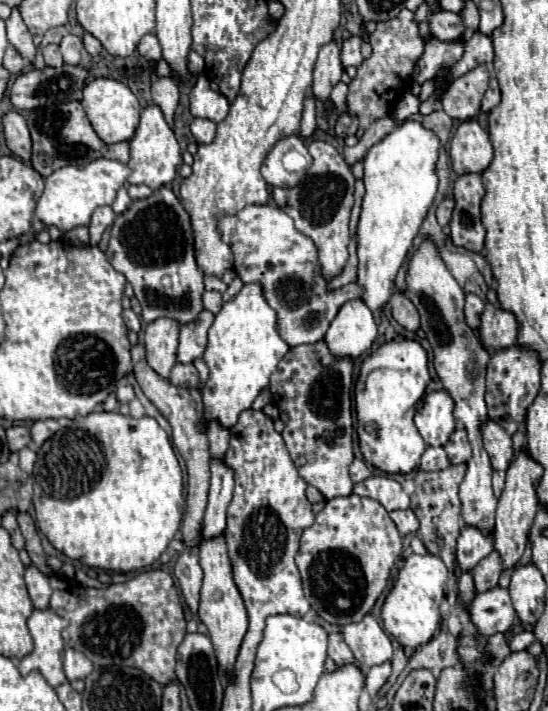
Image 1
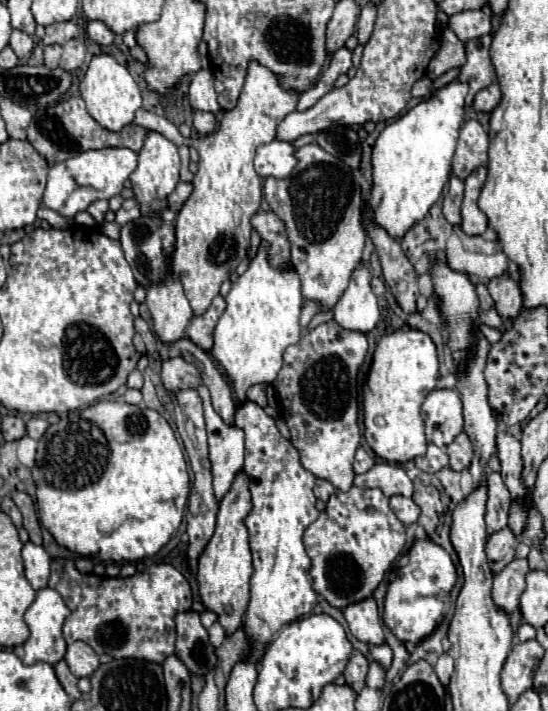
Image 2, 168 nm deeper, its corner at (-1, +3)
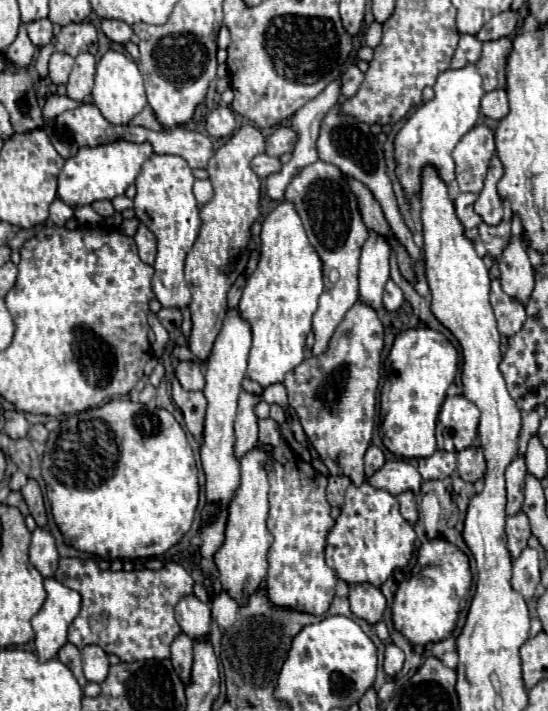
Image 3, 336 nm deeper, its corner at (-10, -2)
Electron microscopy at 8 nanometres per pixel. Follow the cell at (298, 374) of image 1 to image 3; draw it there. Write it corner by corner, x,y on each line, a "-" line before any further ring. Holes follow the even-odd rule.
356,300
336,328
328,350
322,356
304,360
288,372
284,380
288,404
298,412
302,428
328,472
334,476
348,476
356,486
366,480
362,458
374,430
382,348
384,330
378,312

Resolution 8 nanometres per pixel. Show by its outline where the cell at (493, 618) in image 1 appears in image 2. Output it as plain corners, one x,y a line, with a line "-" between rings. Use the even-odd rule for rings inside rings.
513,559
499,575
495,575
491,597
495,597
495,605
505,613
513,613
519,607
519,595
525,589
527,571
527,559

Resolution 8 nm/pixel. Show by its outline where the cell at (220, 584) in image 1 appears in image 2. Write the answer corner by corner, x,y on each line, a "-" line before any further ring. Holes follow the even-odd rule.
239,473
233,481
231,491
223,497
217,513
217,525
211,541
207,543
205,551
199,557
199,569
197,569
197,583
199,583
199,595
207,611
213,611
219,617
221,627
225,629
225,635
235,633
243,625
243,615
249,603
249,579
253,573
251,565
251,551
247,541
247,529
243,525
243,519
247,517
251,509
251,497
247,489
247,477
245,473

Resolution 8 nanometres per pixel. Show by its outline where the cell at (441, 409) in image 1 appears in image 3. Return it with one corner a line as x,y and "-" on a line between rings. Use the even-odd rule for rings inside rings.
464,396
446,398
436,424
438,448
460,452
472,446
478,434
478,418
480,418
478,408

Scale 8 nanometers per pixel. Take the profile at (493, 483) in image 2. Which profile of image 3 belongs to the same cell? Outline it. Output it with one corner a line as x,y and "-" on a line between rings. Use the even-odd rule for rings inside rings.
516,456
510,466
506,468
506,490
508,490
508,504
506,512
516,514
524,502
524,478
526,478
526,460
524,456

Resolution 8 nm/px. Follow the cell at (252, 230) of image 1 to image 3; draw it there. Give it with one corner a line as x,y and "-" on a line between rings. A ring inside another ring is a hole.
392,280
386,282
382,302
384,302
384,310
388,310
388,312
396,312
396,310
402,306
402,302
404,302
402,290
400,290

